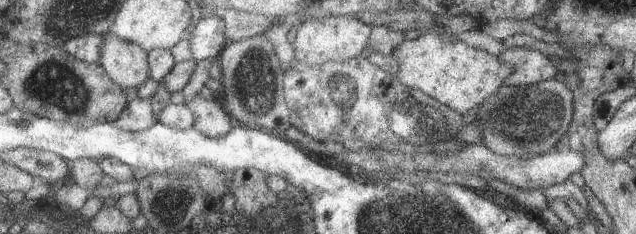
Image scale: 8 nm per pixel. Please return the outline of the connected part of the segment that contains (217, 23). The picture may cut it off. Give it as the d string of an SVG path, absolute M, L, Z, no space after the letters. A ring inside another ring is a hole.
M219 16L201 18L192 30L189 42L197 62L219 57L228 44L225 19Z

